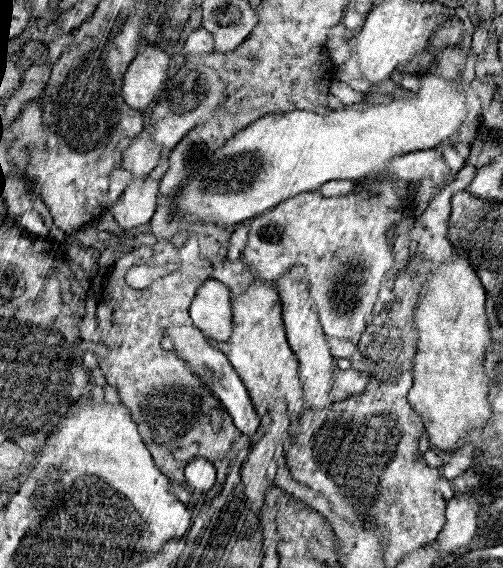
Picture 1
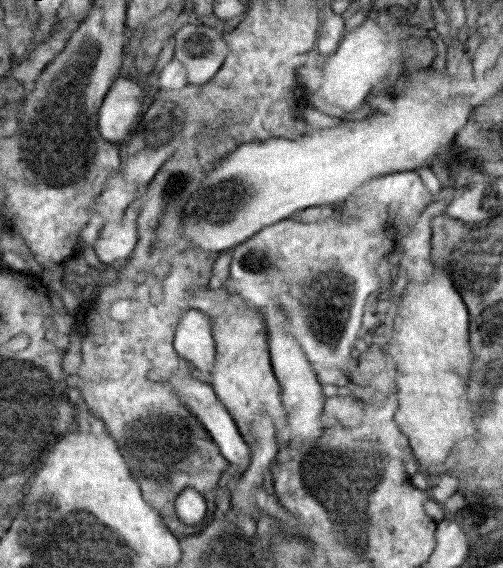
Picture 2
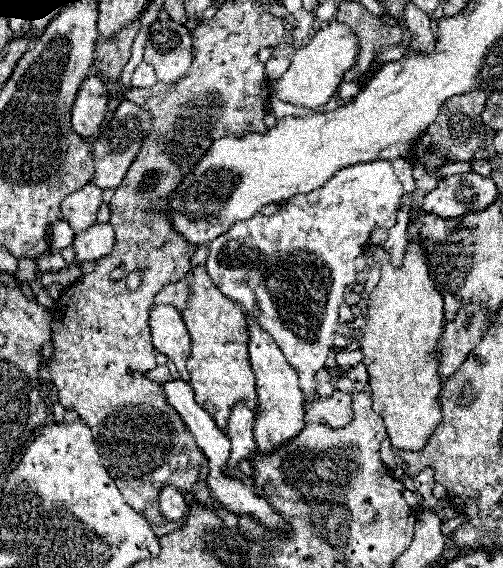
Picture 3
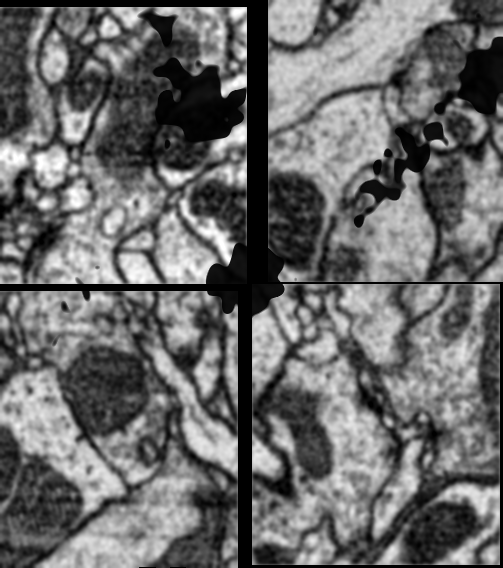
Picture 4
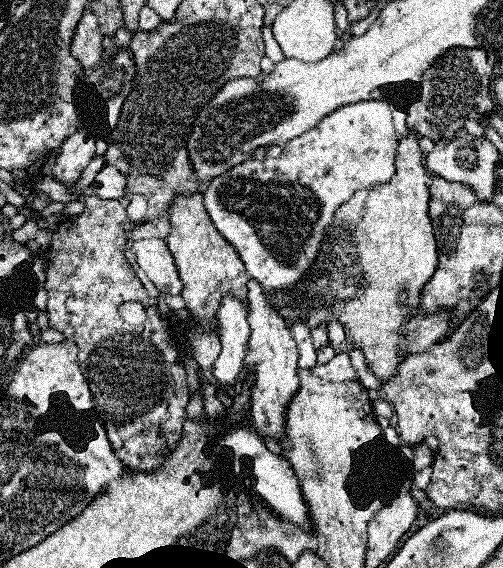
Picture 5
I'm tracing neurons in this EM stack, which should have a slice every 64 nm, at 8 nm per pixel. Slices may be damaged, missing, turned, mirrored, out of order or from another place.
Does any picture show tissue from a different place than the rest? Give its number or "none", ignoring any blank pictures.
none

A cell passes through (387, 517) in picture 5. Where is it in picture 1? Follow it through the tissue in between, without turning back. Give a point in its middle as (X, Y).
(462, 512)

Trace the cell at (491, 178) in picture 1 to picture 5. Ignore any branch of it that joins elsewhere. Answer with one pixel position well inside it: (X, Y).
(467, 160)

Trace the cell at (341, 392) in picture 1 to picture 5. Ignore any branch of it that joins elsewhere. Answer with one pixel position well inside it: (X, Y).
(340, 369)

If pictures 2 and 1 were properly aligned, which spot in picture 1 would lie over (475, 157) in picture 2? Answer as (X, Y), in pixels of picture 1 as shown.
(498, 137)

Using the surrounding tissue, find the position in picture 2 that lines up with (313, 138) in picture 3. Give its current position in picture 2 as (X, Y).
(340, 146)

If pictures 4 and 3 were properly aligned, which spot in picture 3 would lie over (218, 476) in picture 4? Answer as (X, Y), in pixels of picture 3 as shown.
(244, 531)

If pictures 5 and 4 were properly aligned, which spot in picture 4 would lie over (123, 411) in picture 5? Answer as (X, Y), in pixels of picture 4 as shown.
(106, 424)

